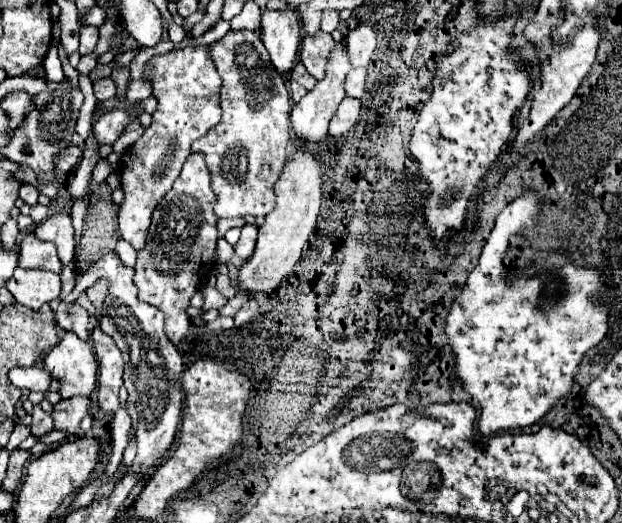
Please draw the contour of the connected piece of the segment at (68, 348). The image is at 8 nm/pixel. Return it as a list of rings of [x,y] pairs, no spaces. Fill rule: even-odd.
[[[61,332],[61,342],[45,354],[47,370],[61,380],[61,396],[91,396],[97,384],[97,360],[91,346],[71,332]]]

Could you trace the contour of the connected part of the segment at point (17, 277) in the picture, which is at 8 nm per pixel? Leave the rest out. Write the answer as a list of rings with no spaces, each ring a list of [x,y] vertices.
[[[17,268],[5,284],[15,300],[31,310],[39,310],[61,294],[61,278],[45,270],[21,270]]]

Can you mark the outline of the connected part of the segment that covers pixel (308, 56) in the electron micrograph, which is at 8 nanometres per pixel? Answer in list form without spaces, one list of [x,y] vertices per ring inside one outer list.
[[[323,32],[307,34],[301,40],[301,50],[299,50],[301,62],[307,68],[307,72],[311,76],[315,76],[317,80],[323,78],[323,66],[325,66],[325,60],[327,60],[333,44],[335,42],[333,42],[331,34],[323,34]]]

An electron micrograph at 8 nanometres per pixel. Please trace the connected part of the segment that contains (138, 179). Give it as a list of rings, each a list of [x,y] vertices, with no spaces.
[[[207,46],[179,48],[151,58],[145,76],[153,82],[157,110],[153,114],[151,126],[123,154],[119,166],[125,188],[125,200],[119,206],[119,232],[121,238],[127,240],[135,250],[141,250],[145,246],[151,214],[159,200],[169,192],[173,180],[181,174],[183,162],[191,154],[191,144],[197,138],[205,136],[209,128],[213,128],[221,120],[221,78],[207,54]]]

